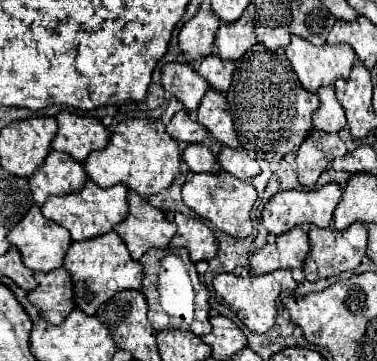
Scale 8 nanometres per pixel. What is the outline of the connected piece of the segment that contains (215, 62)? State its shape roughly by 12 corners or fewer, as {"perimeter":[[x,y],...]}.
{"perimeter":[[218,55],[204,57],[198,75],[210,89],[228,93],[234,63]]}

